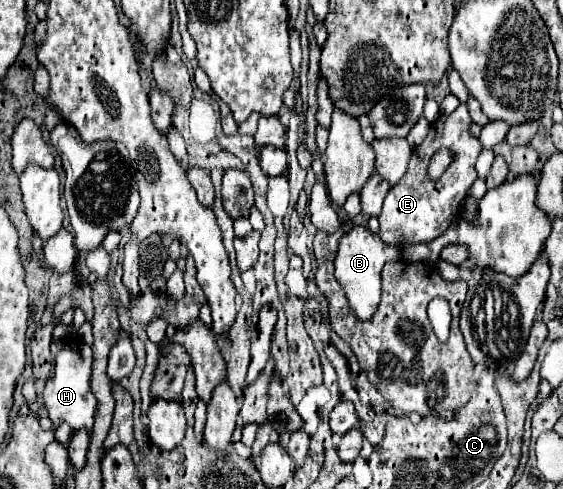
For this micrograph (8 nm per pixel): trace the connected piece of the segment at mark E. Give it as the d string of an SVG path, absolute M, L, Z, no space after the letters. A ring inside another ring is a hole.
M460 104L448 116L440 114L432 122L426 140L412 150L412 158L410 158L406 174L386 194L384 208L378 218L380 220L378 236L382 238L382 242L394 244L394 246L396 244L428 244L440 234L444 234L450 228L450 224L454 224L460 218L464 198L468 196L468 190L478 178L474 164L482 152L480 140L472 138L468 132L470 122L472 120L470 120L466 104ZM442 148L448 148L450 152L454 152L454 158L444 170L444 174L434 182L428 178L426 168L428 168L430 158Z

